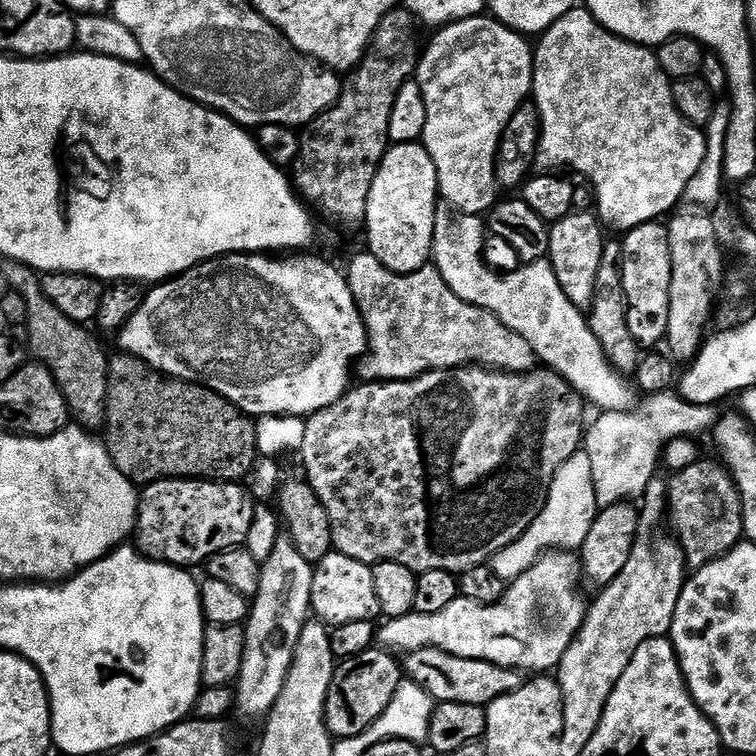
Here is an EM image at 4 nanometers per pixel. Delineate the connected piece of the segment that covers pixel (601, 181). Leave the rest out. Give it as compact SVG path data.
M584 6L562 14L538 43L532 58L531 99L540 112L539 167L556 170L559 164L565 164L588 176L596 191L595 211L609 229L617 228L617 233L667 217L677 207L675 204L683 201L690 178L698 174L698 166L706 158L706 136L678 114L672 97L673 81L662 70L655 51L615 36Z

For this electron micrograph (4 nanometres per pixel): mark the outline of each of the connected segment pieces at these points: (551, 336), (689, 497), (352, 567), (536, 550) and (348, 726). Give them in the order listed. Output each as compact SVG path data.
M442 206L436 211L434 218L434 242L432 243L432 260L434 266L446 278L446 286L462 298L462 302L470 302L490 314L494 314L514 334L522 334L526 342L536 351L537 361L556 372L570 385L575 392L579 392L589 405L597 404L600 412L630 412L637 407L638 396L631 388L629 381L621 376L618 370L606 358L598 338L594 338L594 330L590 330L588 318L585 313L579 312L566 298L562 286L558 286L558 274L554 274L552 265L547 260L539 260L533 264L523 265L511 276L508 272L495 272L484 261L484 236L486 237L486 224L479 216L471 216L459 212L457 208Z
M704 460L697 464L688 464L668 484L668 516L672 519L673 528L671 531L684 549L687 567L692 570L725 556L735 544L741 543L744 535L742 502L736 483L728 475L727 468L716 464L707 464Z
M335 550L322 558L322 562L314 568L311 615L332 628L350 622L375 621L381 615L381 610L378 594L374 590L372 568Z
M583 450L576 452L569 458L565 464L554 474L552 485L548 491L548 497L544 503L544 509L534 518L534 522L528 527L521 536L508 548L502 549L492 561L490 566L498 578L505 582L517 580L522 574L526 574L530 569L541 560L541 557L547 556L549 552L557 550L562 552L572 552L583 548L586 542L586 534L590 534L590 526L594 526L598 505L596 495L594 494L594 474L590 470L590 458Z
M379 647L367 648L362 654L351 656L337 667L330 694L326 698L326 726L336 740L362 734L390 706L398 686L402 683L402 664L393 653Z

